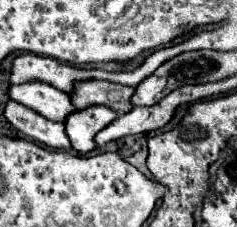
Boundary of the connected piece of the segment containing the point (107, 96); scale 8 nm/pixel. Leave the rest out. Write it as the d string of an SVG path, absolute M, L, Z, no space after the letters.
M81 80L73 84L71 100L75 108L87 108L93 104L105 104L115 112L127 112L131 108L129 98L133 88L123 84L113 84L105 80Z

